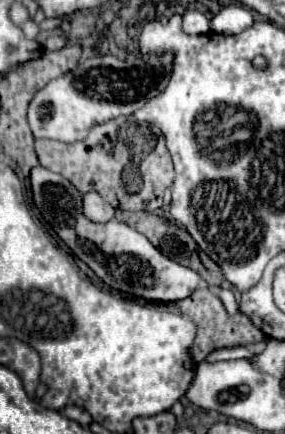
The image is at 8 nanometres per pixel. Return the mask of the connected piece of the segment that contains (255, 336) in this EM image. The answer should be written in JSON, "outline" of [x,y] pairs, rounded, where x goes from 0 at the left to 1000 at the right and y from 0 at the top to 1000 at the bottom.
{"outline":[[[698,661],[684,666],[684,675],[670,675],[670,684],[614,698],[628,703],[628,712],[663,726],[684,744],[691,744],[691,776],[684,776],[684,790],[670,800],[670,823],[677,832],[705,836],[719,832],[719,823],[754,809],[754,804],[782,804],[782,800],[839,800],[839,795],[881,795],[881,790],[916,790],[930,786],[930,772],[916,758],[902,758],[881,735],[860,726],[860,721],[825,721],[825,726],[804,726],[775,698],[775,689],[726,661]]]}

